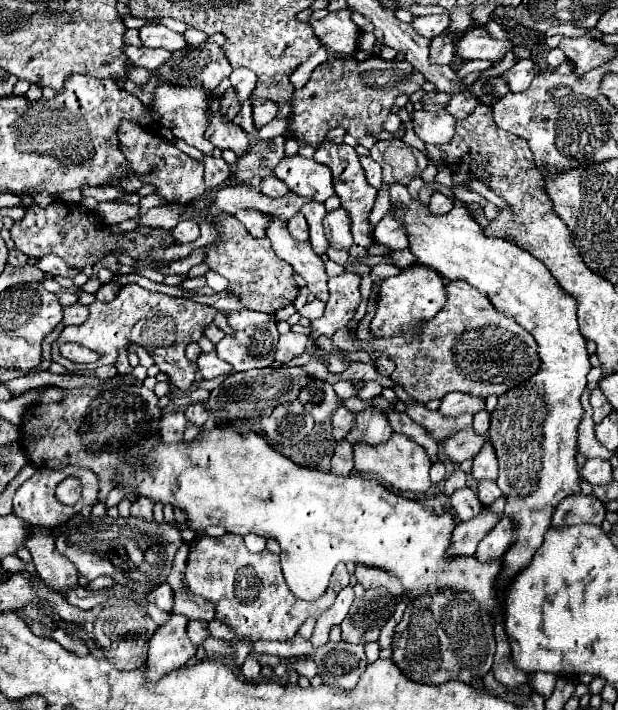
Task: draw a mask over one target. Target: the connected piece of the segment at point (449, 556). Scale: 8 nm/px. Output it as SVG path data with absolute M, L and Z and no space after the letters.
M482 508L468 522L460 522L452 532L452 544L446 552L446 560L454 560L456 556L474 556L478 542L490 532L490 528L502 518L502 514L494 514L490 508Z

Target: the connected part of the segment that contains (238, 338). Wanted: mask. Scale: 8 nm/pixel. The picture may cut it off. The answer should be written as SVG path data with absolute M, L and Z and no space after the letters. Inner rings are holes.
M264 322L232 336L224 336L216 344L216 354L234 366L234 370L266 368L274 362L278 340L276 322Z

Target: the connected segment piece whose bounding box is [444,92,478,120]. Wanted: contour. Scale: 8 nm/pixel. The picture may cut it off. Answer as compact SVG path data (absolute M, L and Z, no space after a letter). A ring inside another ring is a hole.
M462 92L462 94L458 94L458 96L452 96L450 102L444 106L444 110L446 110L450 116L454 116L456 120L460 120L460 118L466 118L468 112L472 112L472 110L476 108L476 104L478 104L476 100L468 98L468 92Z

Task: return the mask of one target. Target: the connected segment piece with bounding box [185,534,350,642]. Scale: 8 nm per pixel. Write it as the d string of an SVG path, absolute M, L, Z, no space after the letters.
M226 534L222 538L202 536L194 544L188 558L185 578L191 594L202 596L216 604L216 618L220 622L230 626L236 634L256 642L294 638L306 618L318 618L332 606L332 600L348 584L350 574L344 564L338 564L332 574L328 592L320 600L304 602L288 590L280 568L280 556L268 550L252 554L246 550L242 536Z

